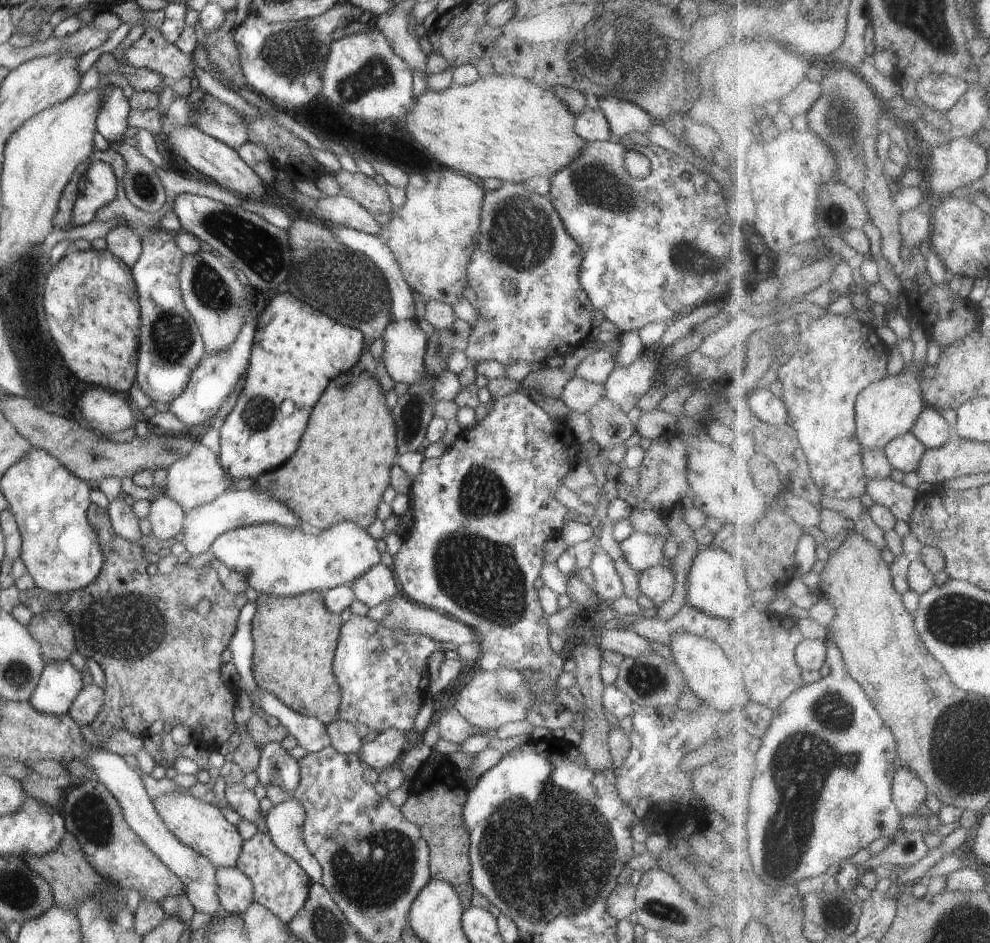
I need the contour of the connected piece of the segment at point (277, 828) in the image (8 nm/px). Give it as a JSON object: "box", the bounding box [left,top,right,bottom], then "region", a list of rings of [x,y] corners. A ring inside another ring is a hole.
{"box":[265,795,322,883],"region":[[[292,795],[290,800],[274,806],[265,816],[266,830],[274,846],[287,854],[306,872],[312,883],[322,880],[322,867],[303,840],[306,811]]]}

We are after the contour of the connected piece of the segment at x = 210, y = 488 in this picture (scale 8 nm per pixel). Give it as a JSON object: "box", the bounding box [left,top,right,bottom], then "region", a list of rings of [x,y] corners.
{"box":[163,443,234,511],"region":[[[200,443],[192,447],[192,452],[188,456],[176,460],[170,468],[167,468],[163,495],[172,498],[174,502],[181,504],[185,511],[188,511],[196,506],[212,502],[228,491],[234,481],[226,474],[225,468],[222,468],[218,456],[210,448]]]}

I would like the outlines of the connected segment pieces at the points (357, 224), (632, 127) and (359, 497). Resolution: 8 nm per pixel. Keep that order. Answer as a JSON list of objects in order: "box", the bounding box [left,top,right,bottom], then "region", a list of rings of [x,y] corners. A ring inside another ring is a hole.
[{"box":[316,194,382,236],"region":[[[340,194],[322,196],[316,199],[316,216],[324,223],[340,224],[354,230],[377,236],[382,228],[371,212],[360,206],[355,200]]]},{"box":[598,95,655,139],"region":[[[614,95],[598,96],[598,104],[615,139],[632,134],[632,132],[646,135],[655,122],[652,116],[637,104],[615,98]]]},{"box":[252,365,396,531],"region":[[[356,365],[346,374],[330,380],[326,392],[312,408],[306,432],[302,434],[294,456],[282,466],[257,477],[252,490],[270,494],[272,498],[286,504],[286,508],[294,512],[304,524],[310,524],[321,531],[346,521],[366,529],[376,520],[378,504],[382,502],[386,488],[391,486],[390,470],[396,464],[396,454],[396,424],[391,408],[386,404],[386,395],[376,378],[362,365]]]}]

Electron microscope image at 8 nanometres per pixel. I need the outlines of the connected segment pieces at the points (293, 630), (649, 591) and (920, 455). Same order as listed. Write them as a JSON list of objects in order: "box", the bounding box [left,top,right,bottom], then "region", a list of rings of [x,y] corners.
[{"box":[252,592,342,725],"region":[[[307,592],[296,596],[277,597],[259,594],[255,601],[256,614],[252,619],[253,656],[252,678],[264,692],[274,694],[290,710],[311,716],[327,725],[338,716],[342,690],[332,672],[332,662],[340,636],[342,618],[324,606],[321,592]]]},{"box":[639,565,674,606],"region":[[[663,565],[647,568],[639,574],[639,589],[641,594],[650,598],[655,605],[660,606],[674,592],[674,574]]]},{"box":[885,432,929,473],"region":[[[913,432],[892,440],[885,448],[895,468],[906,473],[918,473],[929,448]]]}]

